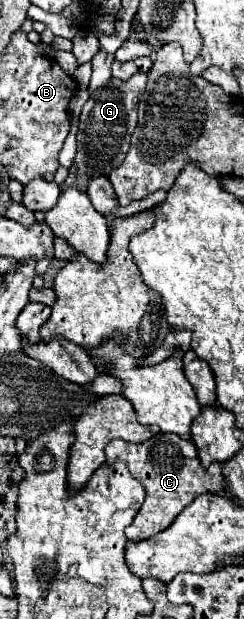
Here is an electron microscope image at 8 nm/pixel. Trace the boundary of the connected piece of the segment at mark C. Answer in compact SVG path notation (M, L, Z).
M157 434L141 444L131 444L121 438L113 440L105 448L107 462L125 462L131 466L133 476L141 476L141 484L145 484L145 500L133 520L133 524L125 530L127 540L139 542L145 538L151 538L153 534L165 530L179 512L191 504L199 494L215 494L223 488L223 476L221 476L221 464L211 464L209 468L203 468L199 464L197 448L193 442L187 442L185 438L177 434Z

